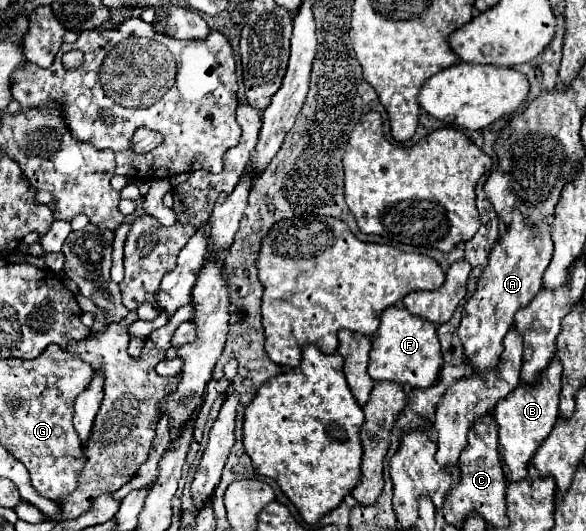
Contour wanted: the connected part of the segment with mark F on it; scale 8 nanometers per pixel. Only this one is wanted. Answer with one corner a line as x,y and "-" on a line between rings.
403,306
385,308
379,320
379,330
371,336
373,346
369,352
367,374
371,374
373,380
391,380
409,388
433,386
439,378
439,370
443,364
435,326
411,314

